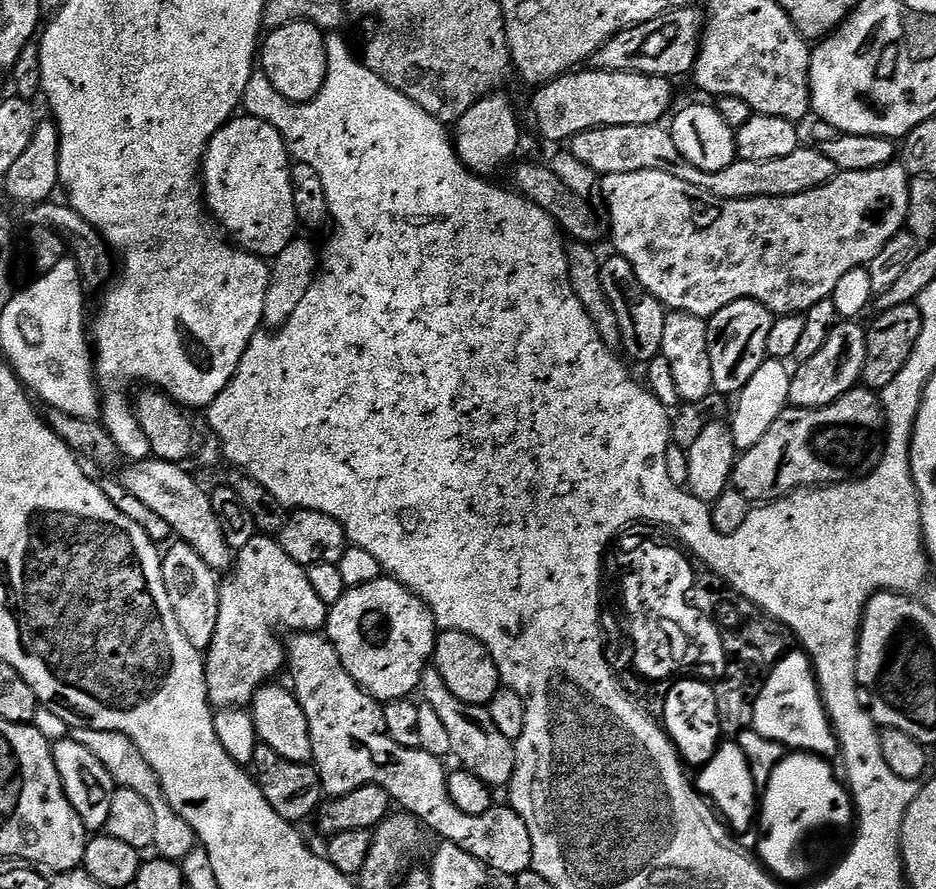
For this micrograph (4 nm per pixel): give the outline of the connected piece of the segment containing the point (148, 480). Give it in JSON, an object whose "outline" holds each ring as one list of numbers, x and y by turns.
{"outline":[[149,458,125,463,123,468,124,473,118,476,118,483,130,490,138,502,146,502,150,510,166,518,181,541,189,544,213,569,228,570,233,567,234,549,224,539,224,527,212,505,209,489,204,489,187,472,187,467,172,464,168,460]]}

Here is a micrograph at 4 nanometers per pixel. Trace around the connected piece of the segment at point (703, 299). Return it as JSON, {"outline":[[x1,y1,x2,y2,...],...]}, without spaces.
{"outline":[[893,162,876,169,858,170,857,172,841,171,829,184,823,184,793,196,755,196,754,198,731,200,715,196,710,190,706,190,702,186,694,186,662,168,634,170,633,172,609,172,599,181,598,188,600,192,604,191,604,200,608,203,606,216,610,221,611,239,616,239,615,251,619,255,625,256,630,262,630,266,634,266,634,274,638,274,638,282,642,282,642,286,646,286,646,290,650,294,654,294,654,298,658,298,665,309,710,318,714,314,718,314,718,310,730,306,730,302,751,298,765,304,773,314,781,317,805,313,818,302,829,299,834,286,838,286,839,280,849,270,868,265,874,258,878,258,882,246,886,246,886,242,890,242,890,238,905,231,908,222,908,207,910,206,911,181,912,176,905,165]]}

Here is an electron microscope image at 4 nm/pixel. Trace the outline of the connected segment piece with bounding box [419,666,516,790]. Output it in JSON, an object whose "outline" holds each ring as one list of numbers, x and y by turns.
{"outline":[[434,666,424,671,420,680,419,691,424,692,423,699,436,711,438,718,442,718,442,726,446,726,446,734,450,734,452,752,461,760,463,771,472,772,482,782,486,782,493,789,511,785,512,775,516,772,516,746,498,726,494,726,494,718,490,718,487,707,478,704,466,704,454,694,450,694,450,686,442,682,442,674]]}

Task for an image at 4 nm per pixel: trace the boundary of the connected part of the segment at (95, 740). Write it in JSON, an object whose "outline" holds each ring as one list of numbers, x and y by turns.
{"outline":[[72,728,70,736,71,739,77,740,82,746,86,746,86,750,90,750,90,754,97,756,102,762,102,766,106,766,106,770,112,776,112,780,115,781,117,787,135,790,138,794,142,794,142,798,146,798,151,809,154,810,155,842,153,849,155,853,161,859,183,861,198,844,196,831,174,811,164,797,156,772,140,753,138,746,134,744,132,739,123,736,121,732,107,732,106,730,94,730,93,728]]}

